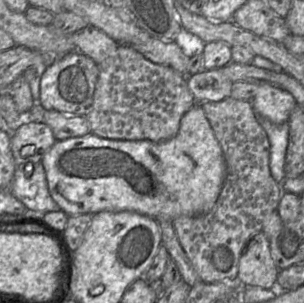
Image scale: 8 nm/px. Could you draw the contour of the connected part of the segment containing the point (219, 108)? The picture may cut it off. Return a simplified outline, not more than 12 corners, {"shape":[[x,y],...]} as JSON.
{"shape":[[251,102],[199,104],[226,177],[172,224],[205,283],[239,259],[284,193]]}

